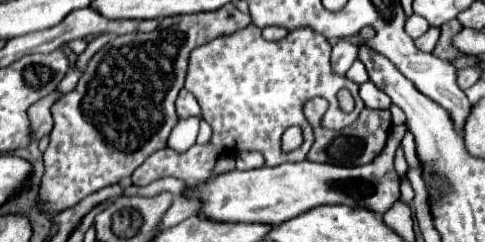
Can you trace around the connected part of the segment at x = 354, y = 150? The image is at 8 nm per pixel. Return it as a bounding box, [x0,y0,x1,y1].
[304,101,390,167]

